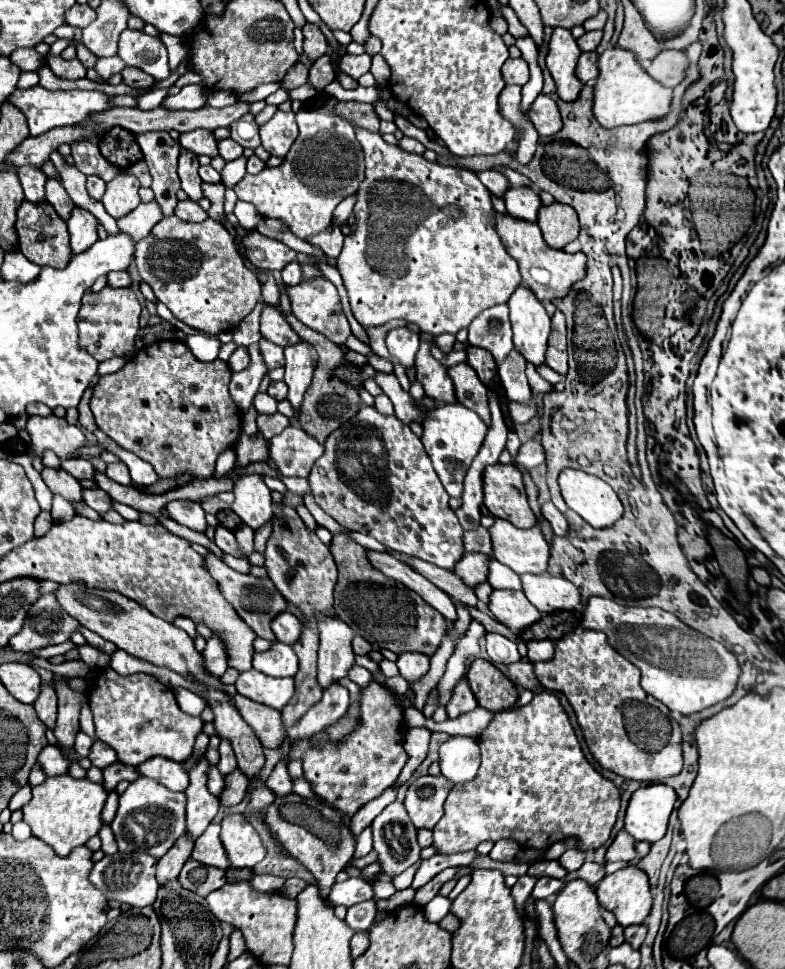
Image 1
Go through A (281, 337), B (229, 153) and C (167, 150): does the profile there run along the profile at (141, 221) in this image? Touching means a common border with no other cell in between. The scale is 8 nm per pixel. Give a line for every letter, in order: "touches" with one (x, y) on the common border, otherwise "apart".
A: apart
B: apart
C: touches (159, 207)

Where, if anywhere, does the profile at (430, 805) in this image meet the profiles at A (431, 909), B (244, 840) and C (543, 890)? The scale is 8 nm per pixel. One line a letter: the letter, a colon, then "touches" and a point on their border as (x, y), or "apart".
A: apart
B: apart
C: apart

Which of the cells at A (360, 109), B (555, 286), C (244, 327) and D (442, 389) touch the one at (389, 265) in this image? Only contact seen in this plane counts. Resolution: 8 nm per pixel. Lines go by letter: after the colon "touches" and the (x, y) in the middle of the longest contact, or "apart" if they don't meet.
A: touches (365, 127)
B: touches (506, 248)
C: apart
D: touches (428, 334)

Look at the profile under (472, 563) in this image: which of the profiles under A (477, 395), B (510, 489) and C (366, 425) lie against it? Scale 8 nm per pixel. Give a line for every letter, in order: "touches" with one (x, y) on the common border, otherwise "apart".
A: apart
B: apart
C: touches (457, 560)

